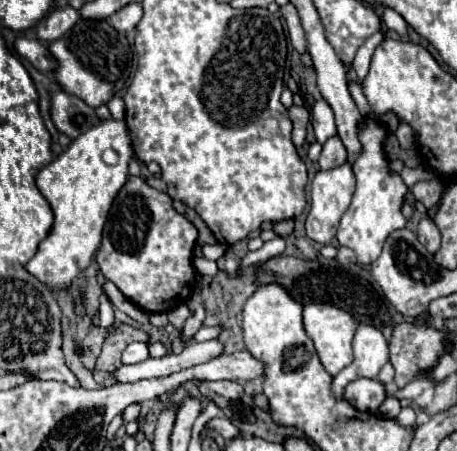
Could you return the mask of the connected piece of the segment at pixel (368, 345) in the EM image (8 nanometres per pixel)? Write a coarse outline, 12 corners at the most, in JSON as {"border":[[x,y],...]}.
{"border":[[357,326],[355,360],[333,378],[335,396],[355,378],[377,378],[389,362],[375,326]]}

